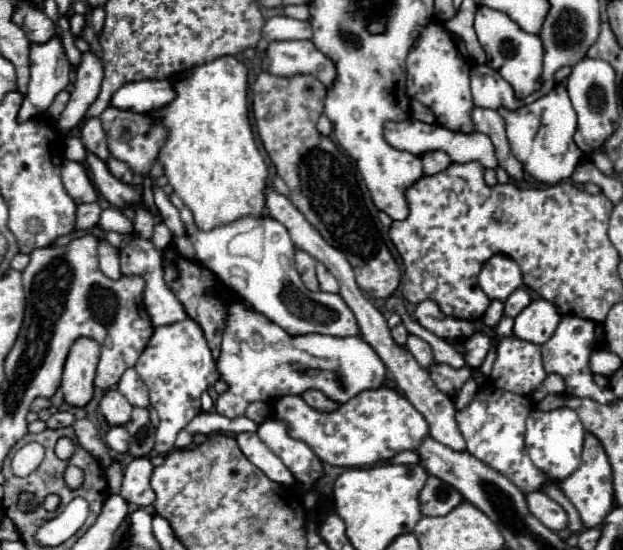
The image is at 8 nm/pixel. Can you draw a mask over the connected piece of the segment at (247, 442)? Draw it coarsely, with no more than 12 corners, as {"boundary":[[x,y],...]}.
{"boundary":[[238,433],[240,451],[268,479],[294,487],[296,479],[256,433]]}

